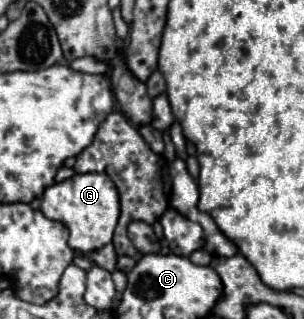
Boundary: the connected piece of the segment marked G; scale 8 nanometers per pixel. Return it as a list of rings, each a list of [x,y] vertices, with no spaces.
[[[103,172],[75,174],[69,180],[49,186],[41,200],[41,212],[49,220],[57,220],[69,230],[69,246],[75,252],[93,252],[111,242],[119,218],[119,196],[115,184]]]

